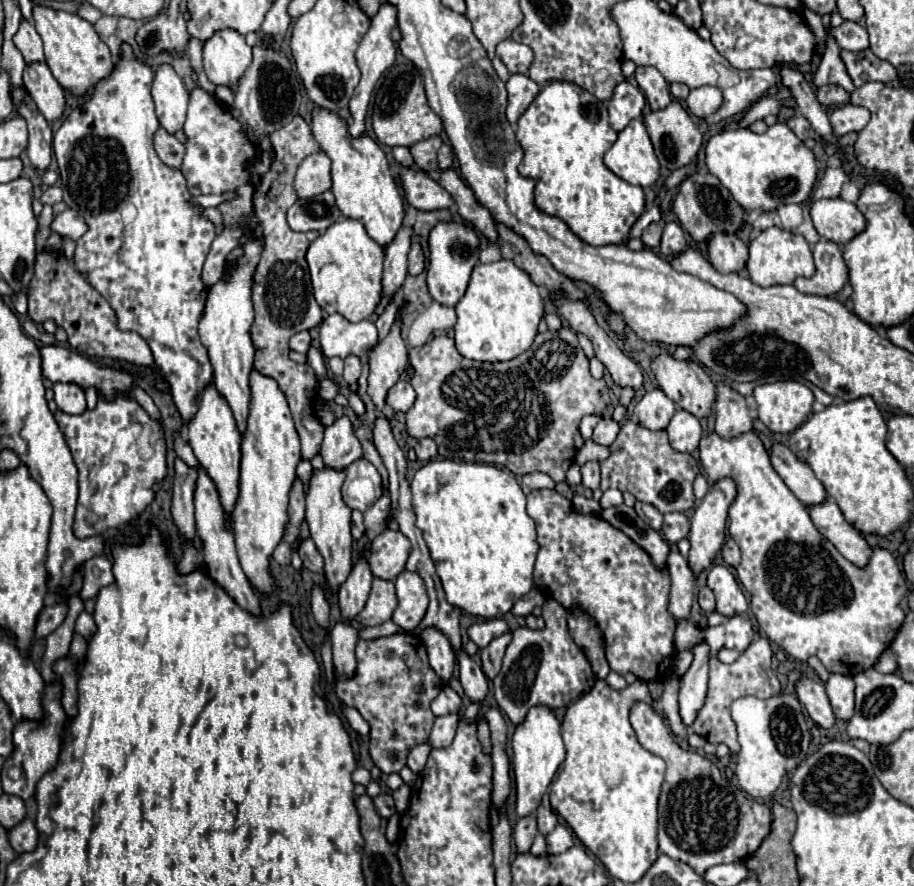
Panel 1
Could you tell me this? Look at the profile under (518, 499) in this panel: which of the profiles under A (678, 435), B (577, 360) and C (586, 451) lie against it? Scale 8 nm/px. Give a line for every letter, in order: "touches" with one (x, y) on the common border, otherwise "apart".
A: apart
B: touches (482, 463)
C: apart

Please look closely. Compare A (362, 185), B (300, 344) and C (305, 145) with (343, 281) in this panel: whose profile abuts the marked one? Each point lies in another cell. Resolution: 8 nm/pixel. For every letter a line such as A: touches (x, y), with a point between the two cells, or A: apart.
A: touches (365, 230)
B: apart
C: touches (310, 277)

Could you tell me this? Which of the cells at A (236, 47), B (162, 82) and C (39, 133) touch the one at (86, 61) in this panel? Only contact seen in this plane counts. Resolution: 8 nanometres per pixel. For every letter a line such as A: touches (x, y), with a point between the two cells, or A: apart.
A: apart
B: apart
C: apart

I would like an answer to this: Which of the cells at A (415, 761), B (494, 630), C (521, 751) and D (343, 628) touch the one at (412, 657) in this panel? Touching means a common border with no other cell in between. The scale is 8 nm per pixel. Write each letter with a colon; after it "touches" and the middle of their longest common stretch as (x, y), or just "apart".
A: touches (413, 747)
B: apart
C: apart
D: touches (356, 663)

